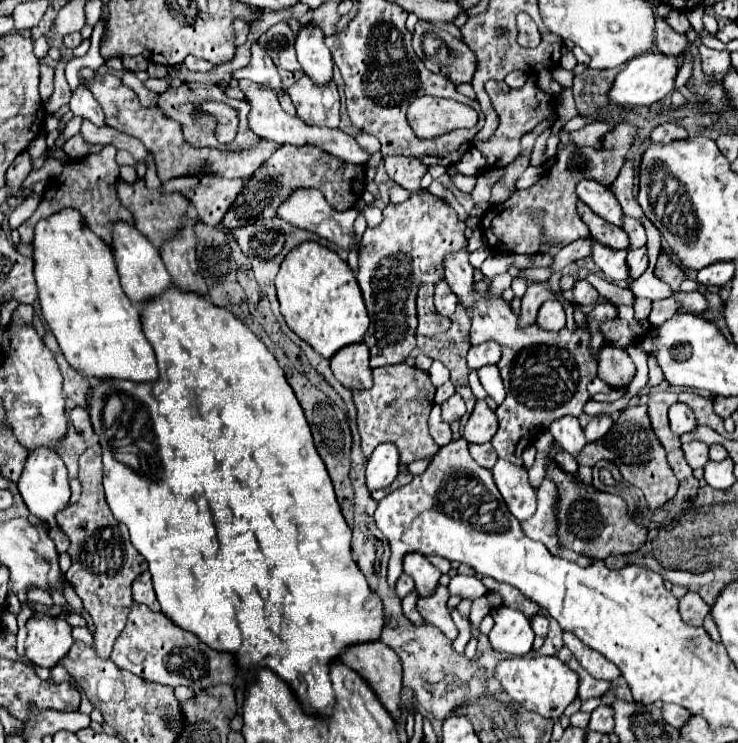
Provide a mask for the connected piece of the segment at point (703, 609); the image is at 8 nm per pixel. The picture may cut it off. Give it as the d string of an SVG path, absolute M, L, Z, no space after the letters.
M688 592L686 596L680 598L680 614L688 624L702 626L702 620L708 612L710 612L710 606L696 592Z

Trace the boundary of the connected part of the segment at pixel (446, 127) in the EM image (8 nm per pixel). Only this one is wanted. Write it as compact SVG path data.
M422 96L410 104L407 120L418 138L438 138L458 128L474 128L478 122L476 110L454 100Z

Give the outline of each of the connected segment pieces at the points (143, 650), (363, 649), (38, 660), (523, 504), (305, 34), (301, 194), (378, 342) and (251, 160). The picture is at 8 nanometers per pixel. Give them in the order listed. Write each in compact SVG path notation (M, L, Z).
M132 604L126 628L122 630L122 636L116 638L110 658L122 670L128 670L148 682L158 682L172 688L208 688L212 684L232 684L238 674L232 656L228 656L226 652L210 650L194 634L178 628L162 612L152 612L144 604Z
M382 642L356 644L354 648L346 648L340 660L358 676L362 676L378 696L380 704L390 712L390 716L394 720L400 720L402 664L392 648L386 648Z
M34 612L34 616L26 622L26 628L26 658L34 666L54 668L68 654L74 642L72 628L64 618Z
M498 460L492 468L494 482L508 506L508 510L522 522L536 512L536 492L528 484L528 472L524 466L516 466L510 460Z
M308 24L296 38L296 54L304 74L316 84L324 86L332 82L332 56L324 44L324 34L320 28Z
M298 190L298 192L292 192L292 196L278 208L278 216L282 220L286 220L288 224L296 226L296 228L304 228L304 230L310 230L310 232L316 232L318 236L334 242L338 248L344 248L344 250L350 250L352 246L358 246L354 242L354 220L360 212L358 210L350 210L350 212L338 212L334 210L326 198L322 196L322 192L318 190Z
M422 190L402 204L388 204L384 208L384 220L376 230L366 228L356 278L370 314L370 328L364 342L370 348L372 368L404 362L414 350L418 324L414 296L420 285L436 284L444 279L446 256L468 246L464 228L464 222L444 200Z
M98 72L90 80L82 76L80 82L100 102L100 106L106 114L106 124L108 126L138 138L152 152L154 162L156 162L156 170L158 170L158 178L162 182L168 182L176 176L200 176L200 174L218 174L218 176L232 178L232 180L244 180L244 178L252 176L260 168L260 164L264 164L282 146L282 144L272 142L272 140L262 140L260 146L246 148L246 156L242 152L242 160L232 160L234 152L222 152L222 150L218 150L218 158L208 158L210 148L194 148L188 142L184 142L180 124L176 120L165 116L157 105L152 107L142 106L138 102L136 92L130 90L128 86L124 86L118 76L114 76L110 72Z

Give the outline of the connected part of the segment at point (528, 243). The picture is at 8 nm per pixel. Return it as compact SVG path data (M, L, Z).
M560 132L558 160L556 164L530 188L516 190L506 202L494 206L482 216L482 232L488 246L502 254L550 254L554 256L566 244L588 236L588 228L582 222L576 204L576 184L586 178L598 178L600 184L610 186L626 161L626 148L620 148L622 140L610 132L602 139L602 148L576 148L570 132Z

